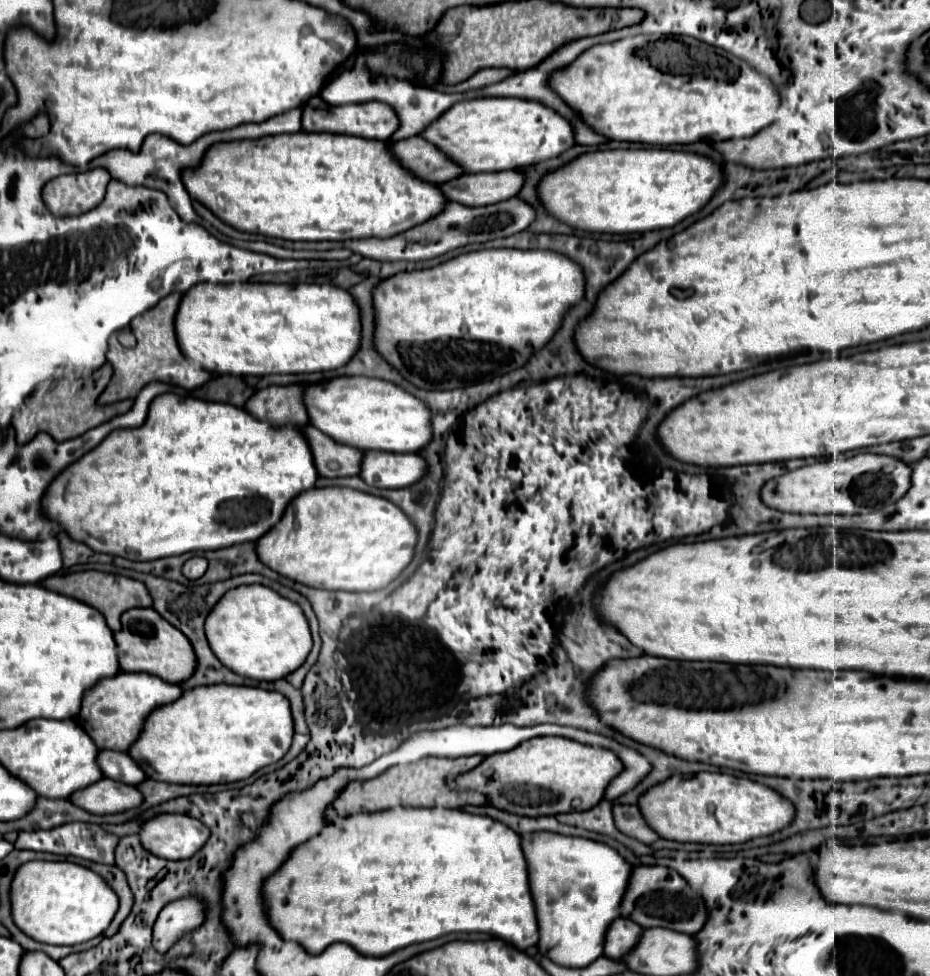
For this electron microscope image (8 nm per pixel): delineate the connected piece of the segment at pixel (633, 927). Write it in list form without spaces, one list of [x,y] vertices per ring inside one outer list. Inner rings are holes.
[[[618,918],[606,930],[606,946],[604,956],[610,960],[620,960],[628,950],[632,950],[642,934],[642,926],[634,924],[632,920]]]

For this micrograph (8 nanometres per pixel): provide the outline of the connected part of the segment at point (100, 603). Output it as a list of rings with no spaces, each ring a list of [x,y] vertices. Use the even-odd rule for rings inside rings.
[[[96,570],[76,572],[76,574],[66,574],[66,576],[50,576],[38,584],[44,586],[46,590],[54,590],[54,592],[60,592],[62,596],[70,596],[74,600],[90,604],[92,608],[102,612],[102,616],[104,616],[108,628],[112,628],[112,632],[118,632],[122,628],[120,626],[120,614],[122,612],[126,612],[130,608],[138,608],[138,606],[144,606],[144,608],[152,606],[152,598],[146,592],[146,586],[142,582],[126,578],[126,576],[96,572]]]

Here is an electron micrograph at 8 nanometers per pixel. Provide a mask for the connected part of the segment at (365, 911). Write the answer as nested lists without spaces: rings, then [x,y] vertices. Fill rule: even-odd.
[[[390,808],[386,812],[362,812],[330,822],[322,832],[318,832],[318,836],[314,836],[314,840],[308,840],[306,844],[300,844],[294,852],[290,852],[286,864],[282,864],[282,868],[278,868],[274,876],[268,876],[264,880],[262,900],[266,900],[266,916],[270,916],[270,924],[274,924],[278,932],[282,932],[282,940],[298,940],[298,944],[302,944],[302,948],[306,948],[306,952],[310,954],[318,954],[334,942],[344,942],[350,944],[356,952],[362,952],[364,956],[386,956],[410,944],[434,940],[450,932],[486,932],[490,936],[498,936],[500,940],[510,942],[518,950],[526,950],[538,942],[538,922],[534,916],[534,904],[530,900],[526,860],[522,856],[518,834],[502,822],[496,822],[488,816],[474,816],[462,810]]]

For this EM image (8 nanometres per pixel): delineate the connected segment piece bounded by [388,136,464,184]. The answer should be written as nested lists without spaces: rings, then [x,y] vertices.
[[[420,136],[388,144],[394,156],[398,156],[398,160],[402,160],[402,164],[406,164],[410,172],[414,172],[414,176],[422,176],[422,180],[430,180],[432,184],[440,184],[464,174],[462,168],[458,168],[434,144],[426,142]]]

